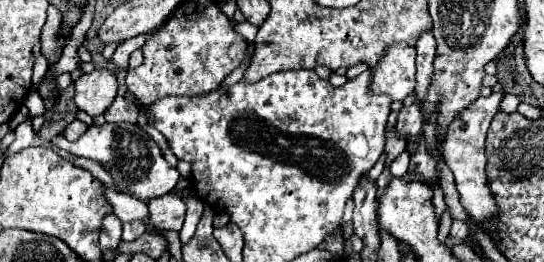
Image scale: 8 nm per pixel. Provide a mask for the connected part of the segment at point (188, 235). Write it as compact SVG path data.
M189 197L184 199L186 204L186 216L182 229L179 232L179 238L182 244L190 241L195 233L198 222L204 211L204 203L196 197Z

